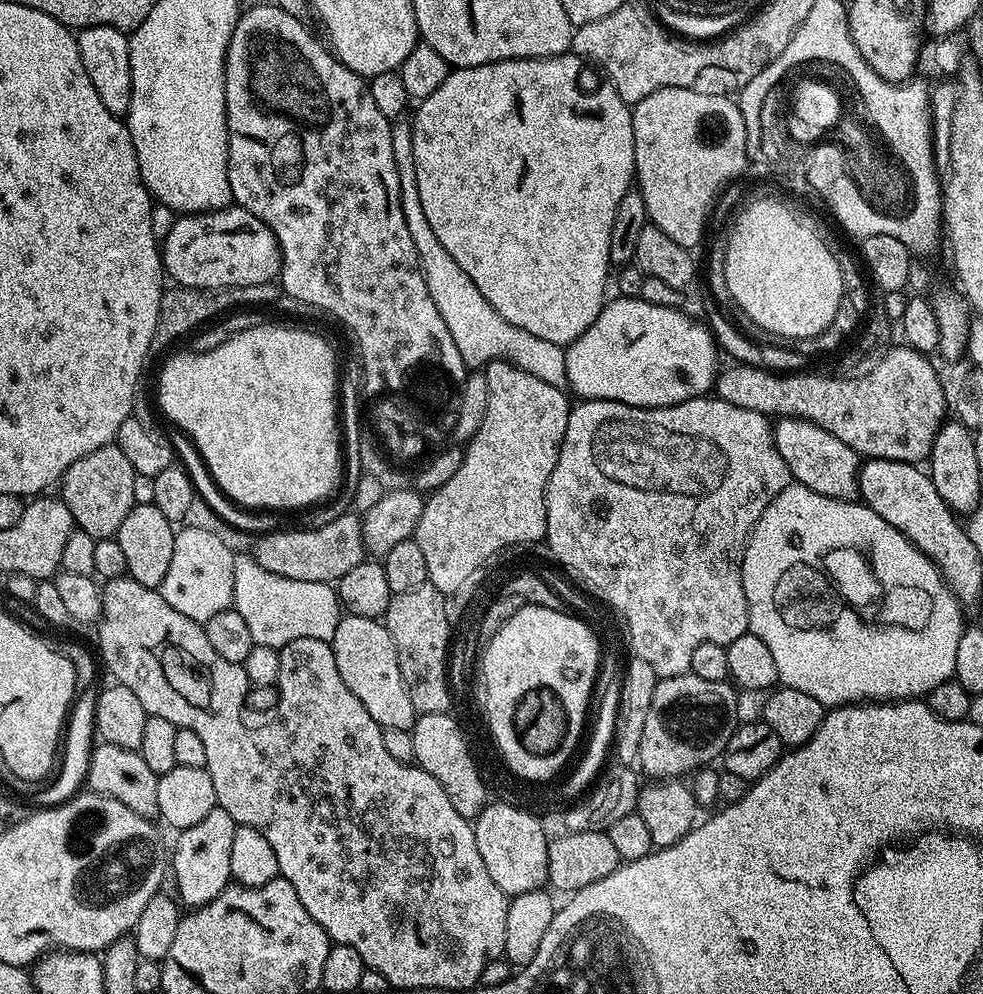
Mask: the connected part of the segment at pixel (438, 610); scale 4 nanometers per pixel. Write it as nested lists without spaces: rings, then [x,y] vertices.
[[[432,584],[414,586],[406,594],[394,594],[390,606],[384,611],[382,623],[394,642],[398,654],[398,666],[404,679],[410,702],[417,713],[447,712],[454,708],[451,693],[444,691],[447,668],[443,661],[445,622],[447,606],[445,593],[439,592]]]

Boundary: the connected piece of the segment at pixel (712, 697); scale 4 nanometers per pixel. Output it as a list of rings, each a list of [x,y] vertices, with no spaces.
[[[691,670],[685,672],[683,676],[665,676],[663,678],[657,679],[656,685],[654,686],[654,698],[650,702],[650,711],[649,711],[648,716],[646,718],[646,726],[642,730],[642,746],[640,747],[640,755],[638,757],[638,764],[639,764],[639,767],[642,769],[642,772],[643,772],[642,767],[644,767],[644,772],[646,775],[648,775],[648,778],[655,778],[658,780],[670,780],[673,778],[684,778],[684,777],[687,777],[687,775],[686,775],[687,772],[692,772],[695,770],[695,768],[700,768],[703,766],[703,764],[710,763],[711,760],[715,758],[715,756],[717,759],[717,757],[719,757],[721,755],[721,753],[723,753],[724,747],[726,746],[726,742],[730,742],[730,738],[733,736],[734,733],[736,733],[736,730],[738,727],[738,721],[741,719],[741,717],[739,718],[739,716],[740,716],[740,700],[738,697],[736,697],[736,695],[738,695],[737,689],[735,687],[733,687],[733,685],[731,683],[729,683],[728,680],[719,680],[718,682],[710,682],[709,679],[707,679],[707,678],[698,678],[696,675],[694,675],[691,672]]]

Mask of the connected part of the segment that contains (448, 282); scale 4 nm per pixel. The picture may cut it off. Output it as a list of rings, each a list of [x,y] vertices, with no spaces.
[[[400,118],[392,125],[392,145],[394,146],[394,166],[398,166],[398,190],[402,198],[402,214],[406,214],[406,226],[410,230],[410,238],[414,238],[414,250],[418,250],[420,269],[426,278],[426,290],[430,290],[430,298],[434,298],[434,306],[438,306],[438,314],[442,314],[442,322],[450,329],[450,338],[454,338],[454,346],[458,346],[458,354],[462,354],[465,365],[469,369],[483,369],[491,360],[507,360],[516,368],[526,370],[526,374],[534,374],[534,378],[542,378],[555,388],[568,388],[566,374],[566,348],[563,344],[546,342],[546,338],[534,338],[526,330],[506,322],[486,298],[482,298],[482,290],[470,282],[470,274],[446,254],[446,246],[438,242],[426,213],[422,210],[422,198],[418,198],[418,174],[414,170],[414,150],[412,149],[412,126],[407,119]]]

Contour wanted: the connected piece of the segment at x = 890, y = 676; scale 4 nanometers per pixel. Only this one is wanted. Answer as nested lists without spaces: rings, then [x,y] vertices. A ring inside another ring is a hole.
[[[788,484],[786,490],[782,490],[782,494],[778,494],[778,498],[774,498],[774,502],[762,510],[748,536],[748,545],[742,558],[742,590],[746,590],[748,630],[766,642],[766,647],[778,665],[779,683],[785,688],[810,694],[810,698],[824,705],[825,709],[838,708],[842,704],[920,698],[934,690],[934,686],[956,675],[954,657],[958,654],[958,638],[966,627],[965,621],[960,621],[960,601],[941,576],[936,563],[925,552],[919,552],[904,533],[890,526],[890,522],[878,518],[878,514],[874,514],[874,510],[870,510],[863,502],[826,498],[826,494],[818,494],[801,484]]]

